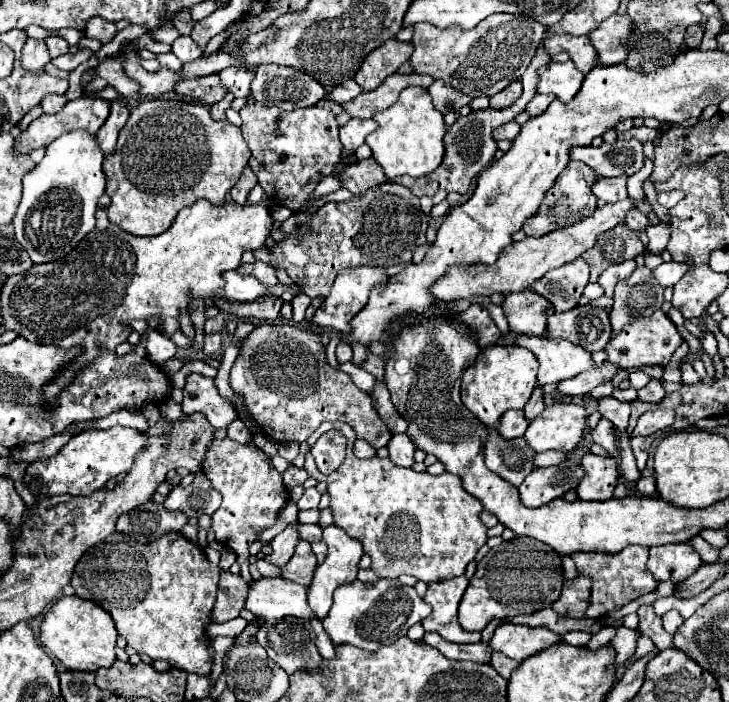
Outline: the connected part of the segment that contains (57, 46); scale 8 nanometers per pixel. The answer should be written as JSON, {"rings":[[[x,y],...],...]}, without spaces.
{"rings":[[[47,36],[47,38],[45,38],[45,44],[47,44],[47,50],[49,50],[51,58],[63,56],[63,54],[67,54],[67,50],[69,50],[67,40],[63,40],[61,36]]]}

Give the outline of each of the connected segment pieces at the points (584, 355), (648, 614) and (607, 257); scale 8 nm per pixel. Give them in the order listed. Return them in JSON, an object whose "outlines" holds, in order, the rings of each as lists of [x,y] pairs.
{"outlines":[[[[519,336],[515,344],[531,350],[539,360],[537,386],[557,384],[567,378],[591,370],[591,352],[563,340],[563,338],[543,338],[543,336]]],[[[651,604],[639,606],[637,616],[639,616],[639,628],[637,628],[637,630],[639,630],[643,636],[649,636],[659,650],[671,648],[671,638],[673,638],[673,634],[669,634],[669,632],[663,630],[661,618],[655,616]]],[[[625,224],[609,230],[607,234],[603,234],[603,238],[599,238],[595,248],[583,254],[585,262],[591,266],[591,282],[597,282],[597,278],[607,266],[637,258],[643,250],[645,246],[641,244],[637,232],[629,230]]]]}

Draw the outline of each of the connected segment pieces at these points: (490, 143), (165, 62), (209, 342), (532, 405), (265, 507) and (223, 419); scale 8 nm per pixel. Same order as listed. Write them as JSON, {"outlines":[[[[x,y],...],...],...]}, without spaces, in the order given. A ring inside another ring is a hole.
{"outlines":[[[[543,43],[539,45],[533,60],[531,60],[531,66],[525,70],[525,74],[521,76],[521,82],[523,82],[523,94],[519,98],[519,102],[515,102],[515,106],[509,106],[509,108],[503,108],[503,110],[479,110],[479,112],[471,112],[469,116],[465,118],[459,118],[451,128],[447,128],[447,134],[445,134],[445,146],[447,146],[447,166],[439,166],[435,172],[427,174],[427,176],[421,176],[421,178],[411,178],[411,176],[401,176],[397,178],[395,182],[407,186],[415,196],[433,196],[439,188],[447,188],[447,192],[455,190],[459,194],[465,194],[469,192],[471,184],[475,182],[475,178],[493,162],[495,158],[495,152],[497,152],[497,144],[495,140],[491,138],[491,130],[495,126],[501,126],[501,124],[507,124],[515,118],[515,114],[523,112],[527,102],[535,96],[535,82],[537,82],[537,68],[549,63],[551,58],[549,54],[543,48]]],[[[173,52],[159,54],[159,56],[157,56],[157,60],[161,62],[161,66],[163,66],[163,68],[169,68],[169,70],[173,70],[173,72],[179,72],[179,70],[183,68],[183,64],[179,62],[179,58],[177,58]]],[[[211,334],[205,338],[205,346],[203,346],[203,354],[205,358],[217,356],[221,352],[221,334]]],[[[535,388],[533,390],[533,394],[531,394],[529,402],[525,404],[523,412],[525,412],[527,422],[533,422],[543,412],[543,392],[541,392],[541,388]]],[[[231,438],[213,440],[211,448],[203,460],[203,472],[211,480],[213,488],[223,496],[219,510],[211,516],[211,530],[215,532],[217,542],[231,548],[237,554],[240,565],[240,575],[250,582],[249,547],[255,542],[255,534],[263,528],[271,528],[281,508],[287,504],[287,488],[281,482],[281,474],[273,468],[271,456],[259,450],[255,444],[239,444]]],[[[189,374],[183,388],[183,412],[201,412],[211,426],[223,428],[231,418],[237,418],[237,410],[219,396],[213,378],[201,374]]]]}

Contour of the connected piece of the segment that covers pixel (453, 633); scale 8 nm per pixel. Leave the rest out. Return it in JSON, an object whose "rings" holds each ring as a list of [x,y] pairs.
{"rings":[[[465,576],[449,578],[439,582],[439,586],[429,586],[425,594],[425,602],[433,608],[433,612],[421,622],[425,632],[437,632],[449,642],[467,644],[467,642],[481,642],[479,632],[467,632],[457,622],[457,606],[463,598],[469,580]]]}

